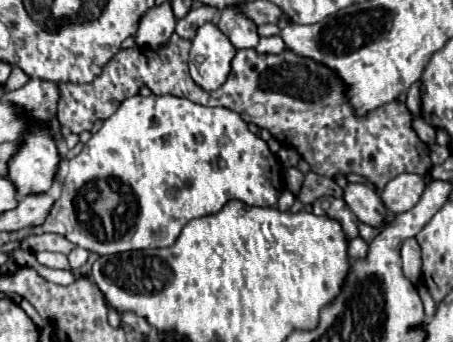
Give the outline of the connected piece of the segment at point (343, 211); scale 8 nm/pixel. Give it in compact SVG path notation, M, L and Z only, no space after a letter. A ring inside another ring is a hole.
M329 197L329 201L331 201L329 209L323 209L323 207L321 207L321 199L317 199L317 201L313 203L313 213L315 213L315 215L327 215L327 217L337 219L337 221L341 223L347 239L357 237L357 217L355 217L355 213L345 205L343 199Z

